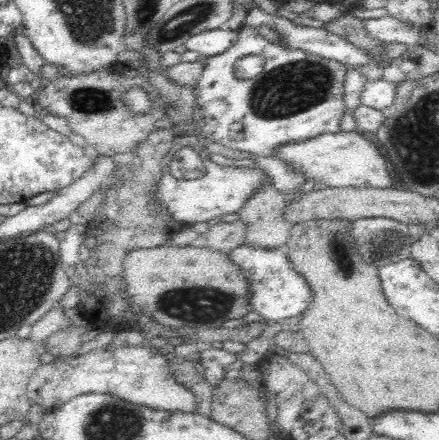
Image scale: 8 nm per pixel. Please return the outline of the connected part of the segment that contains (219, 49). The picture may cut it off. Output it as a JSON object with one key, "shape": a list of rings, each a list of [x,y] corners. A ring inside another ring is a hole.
{"shape":[[[227,26],[216,30],[206,30],[195,34],[186,40],[187,50],[194,50],[204,57],[217,56],[228,50],[233,42],[238,40],[238,30]]]}

